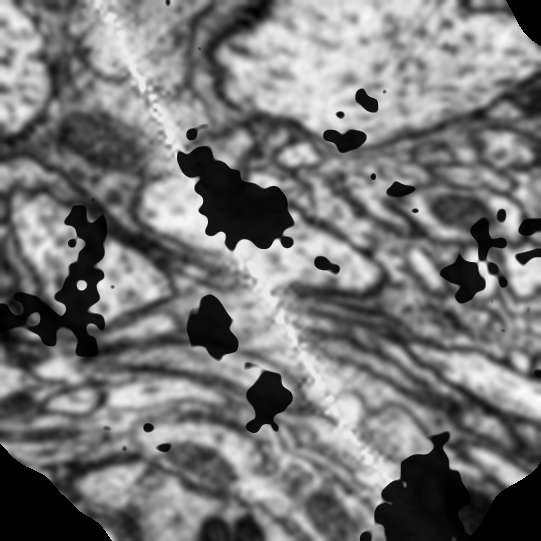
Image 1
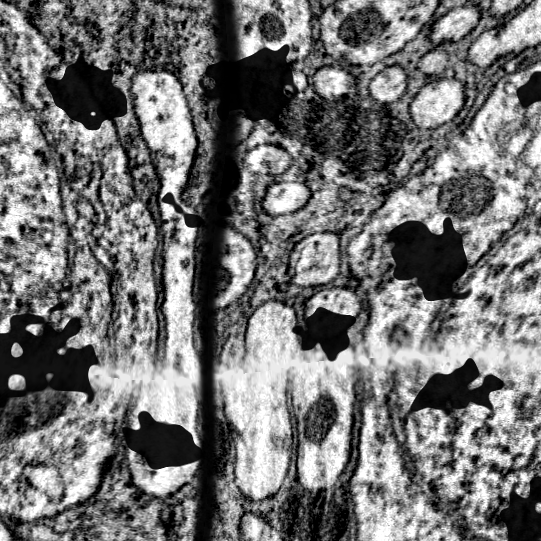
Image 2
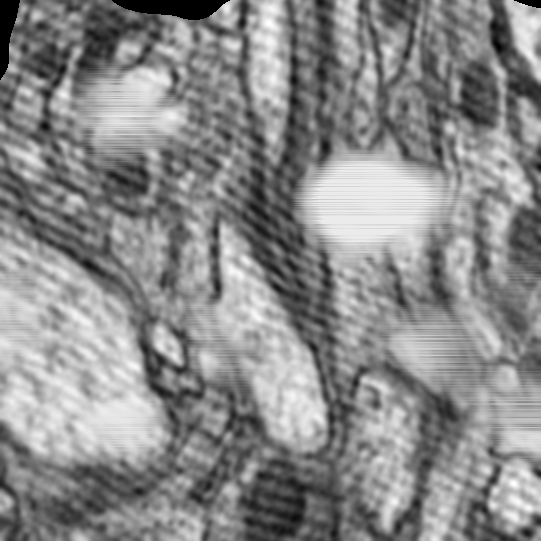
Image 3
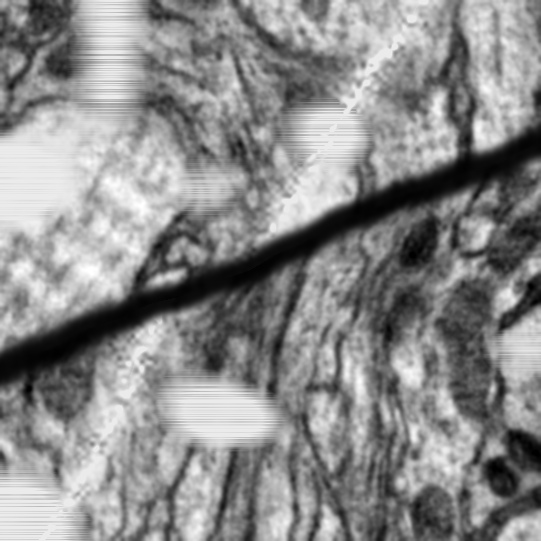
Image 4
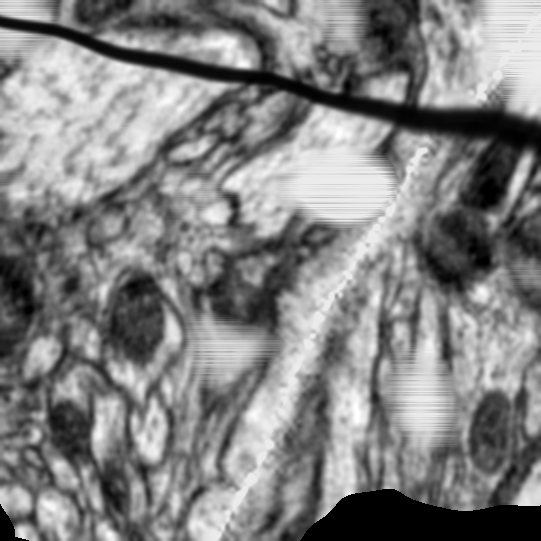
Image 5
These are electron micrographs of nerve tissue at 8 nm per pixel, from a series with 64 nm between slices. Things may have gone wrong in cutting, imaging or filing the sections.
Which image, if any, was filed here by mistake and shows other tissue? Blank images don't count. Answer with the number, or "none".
2

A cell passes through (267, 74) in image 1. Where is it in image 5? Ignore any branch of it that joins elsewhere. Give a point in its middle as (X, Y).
(109, 87)

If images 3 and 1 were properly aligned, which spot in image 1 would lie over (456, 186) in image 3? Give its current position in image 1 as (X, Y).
(286, 443)

